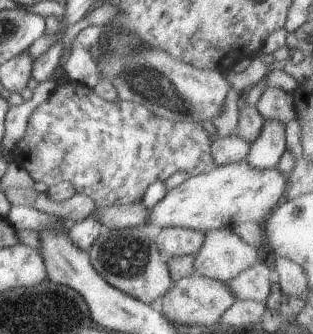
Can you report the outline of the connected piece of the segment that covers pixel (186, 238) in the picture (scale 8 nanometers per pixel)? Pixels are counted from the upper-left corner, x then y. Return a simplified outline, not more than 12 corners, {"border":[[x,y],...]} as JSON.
{"border":[[167,227],[156,237],[164,260],[196,256],[205,233]]}

